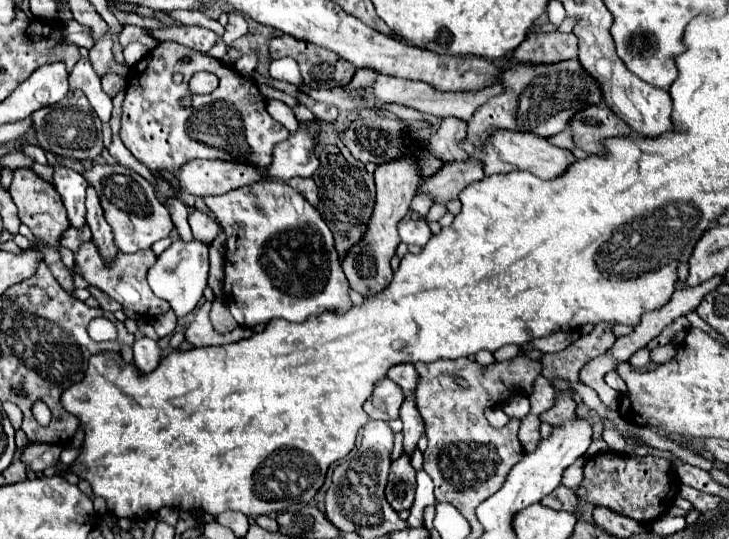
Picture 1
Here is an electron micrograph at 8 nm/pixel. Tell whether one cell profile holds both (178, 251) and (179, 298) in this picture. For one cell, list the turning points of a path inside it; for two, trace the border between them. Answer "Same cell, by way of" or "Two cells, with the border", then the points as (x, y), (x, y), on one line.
Same cell, by way of (158, 273)

